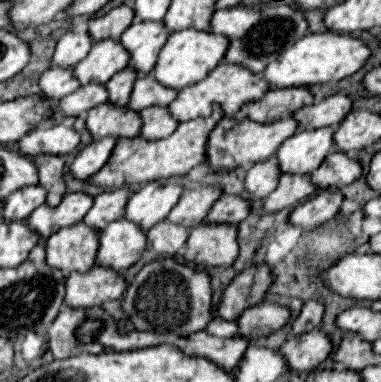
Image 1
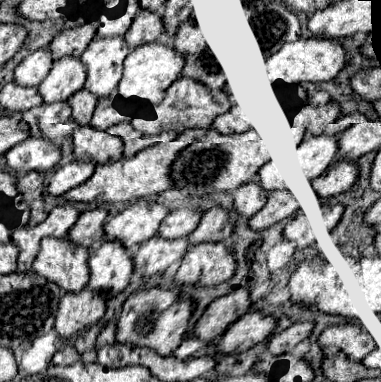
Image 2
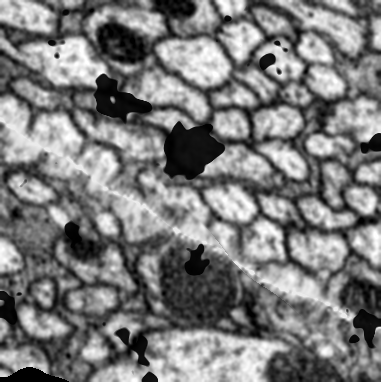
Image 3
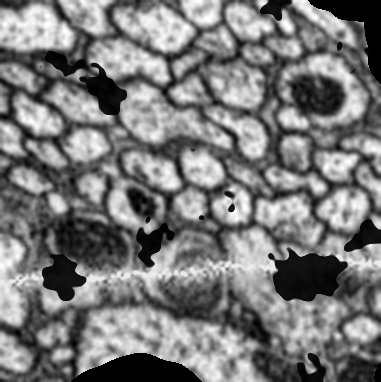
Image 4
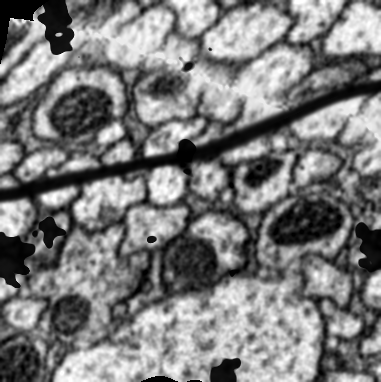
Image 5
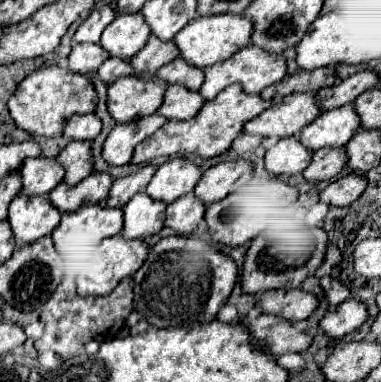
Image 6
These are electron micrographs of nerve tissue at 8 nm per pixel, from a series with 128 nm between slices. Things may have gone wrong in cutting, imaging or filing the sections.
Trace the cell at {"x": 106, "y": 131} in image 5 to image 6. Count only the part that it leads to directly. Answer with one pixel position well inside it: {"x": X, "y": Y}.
{"x": 83, "y": 128}

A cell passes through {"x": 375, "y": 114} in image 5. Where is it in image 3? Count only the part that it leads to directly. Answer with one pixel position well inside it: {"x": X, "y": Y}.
{"x": 8, "y": 145}

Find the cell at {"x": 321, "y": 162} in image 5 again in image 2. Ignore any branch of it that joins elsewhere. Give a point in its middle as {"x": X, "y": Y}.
{"x": 215, "y": 227}

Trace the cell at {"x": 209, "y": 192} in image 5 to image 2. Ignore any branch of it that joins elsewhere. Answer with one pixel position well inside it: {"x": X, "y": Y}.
{"x": 155, "y": 256}

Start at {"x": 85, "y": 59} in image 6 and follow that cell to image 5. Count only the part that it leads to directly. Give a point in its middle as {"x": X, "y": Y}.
{"x": 123, "y": 57}

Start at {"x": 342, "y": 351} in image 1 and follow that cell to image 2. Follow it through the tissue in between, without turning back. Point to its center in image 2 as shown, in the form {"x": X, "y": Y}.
{"x": 343, "y": 373}

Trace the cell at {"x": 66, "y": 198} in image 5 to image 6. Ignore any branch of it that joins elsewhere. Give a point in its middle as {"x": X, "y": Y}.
{"x": 30, "y": 218}

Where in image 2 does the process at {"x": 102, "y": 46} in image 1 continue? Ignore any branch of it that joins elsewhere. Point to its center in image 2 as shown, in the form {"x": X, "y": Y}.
{"x": 67, "y": 77}

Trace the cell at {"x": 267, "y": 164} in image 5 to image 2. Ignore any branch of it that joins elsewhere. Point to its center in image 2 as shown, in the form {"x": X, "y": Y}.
{"x": 206, "y": 263}

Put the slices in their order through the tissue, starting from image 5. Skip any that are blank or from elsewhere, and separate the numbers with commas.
5, 4, 6, 3, 1, 2

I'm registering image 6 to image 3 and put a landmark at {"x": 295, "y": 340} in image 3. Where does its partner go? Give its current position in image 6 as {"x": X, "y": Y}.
{"x": 69, "y": 351}

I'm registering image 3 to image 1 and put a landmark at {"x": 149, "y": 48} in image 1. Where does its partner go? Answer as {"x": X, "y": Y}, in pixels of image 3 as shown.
{"x": 247, "y": 59}

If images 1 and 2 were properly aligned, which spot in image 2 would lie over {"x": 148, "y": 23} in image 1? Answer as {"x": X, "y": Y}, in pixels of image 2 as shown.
{"x": 123, "y": 29}

